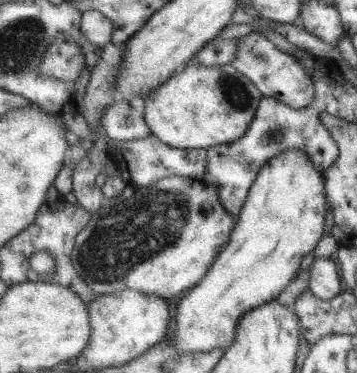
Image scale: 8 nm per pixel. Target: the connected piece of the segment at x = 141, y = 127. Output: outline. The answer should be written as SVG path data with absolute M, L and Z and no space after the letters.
M142 98L133 103L111 100L103 112L101 122L109 139L133 141L150 134L144 115L145 105Z

